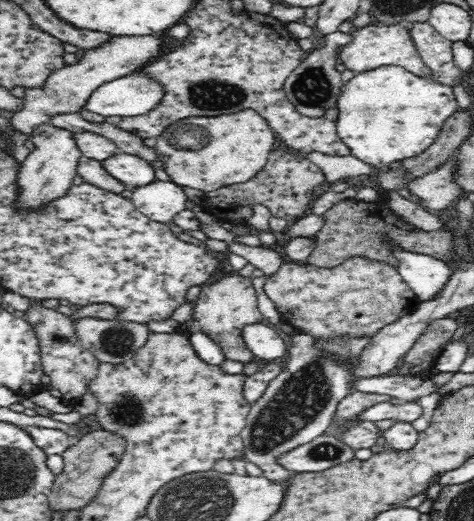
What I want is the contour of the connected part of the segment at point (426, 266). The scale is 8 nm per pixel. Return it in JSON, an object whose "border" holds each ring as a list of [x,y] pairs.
{"border":[[[391,239],[386,242],[386,246],[399,261],[400,276],[413,289],[420,302],[433,300],[437,294],[443,292],[445,284],[449,284],[449,278],[453,278],[453,270],[445,261],[409,252]]]}

